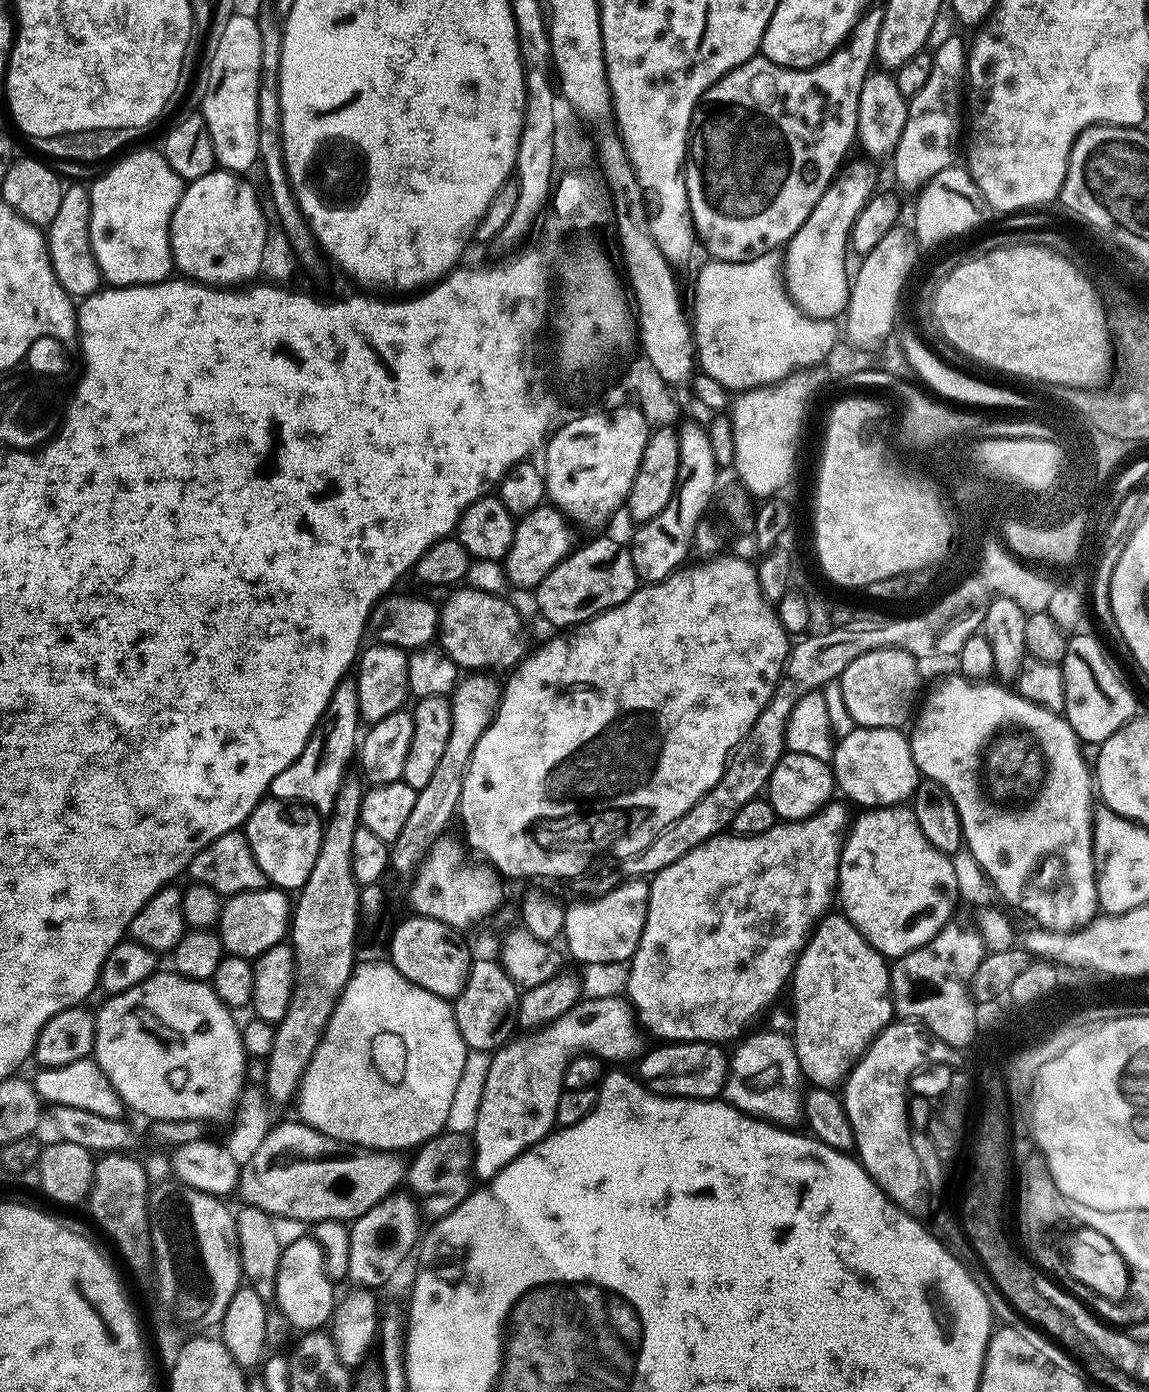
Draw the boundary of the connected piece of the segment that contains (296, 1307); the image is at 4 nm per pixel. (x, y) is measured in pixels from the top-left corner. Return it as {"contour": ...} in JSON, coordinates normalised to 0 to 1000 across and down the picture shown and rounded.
{"contour":[[[265,887],[261,891],[245,897],[244,909],[238,919],[240,924],[240,937],[244,943],[262,958],[279,955],[288,949],[291,942],[289,937],[290,920],[282,915],[282,904],[277,892],[271,887]]]}

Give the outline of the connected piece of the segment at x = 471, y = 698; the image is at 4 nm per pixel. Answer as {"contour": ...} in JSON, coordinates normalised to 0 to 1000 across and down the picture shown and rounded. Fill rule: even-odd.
{"contour":[[[411,484],[407,489],[398,491],[392,500],[393,507],[393,521],[392,530],[388,532],[388,540],[378,552],[374,562],[362,570],[360,582],[357,582],[357,588],[353,588],[353,593],[350,593],[350,599],[340,604],[339,621],[344,624],[365,624],[369,620],[376,606],[386,598],[386,594],[398,585],[402,570],[402,562],[407,552],[409,545],[413,542],[413,536],[416,530],[424,524],[425,519],[432,513],[432,508],[435,506],[437,499],[436,492],[431,491],[425,484]],[[372,612],[372,613],[372,613]]]}

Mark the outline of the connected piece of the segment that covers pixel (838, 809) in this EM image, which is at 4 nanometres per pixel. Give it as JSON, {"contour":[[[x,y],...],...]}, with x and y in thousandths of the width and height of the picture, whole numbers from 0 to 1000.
{"contour":[[[721,576],[700,589],[684,589],[677,591],[667,599],[656,599],[655,601],[641,601],[640,599],[628,599],[611,605],[601,614],[590,616],[587,622],[580,622],[580,625],[572,626],[567,630],[564,639],[564,656],[560,660],[560,667],[557,672],[557,676],[554,680],[554,685],[550,686],[546,693],[547,706],[545,708],[545,718],[553,725],[554,733],[561,739],[563,738],[574,749],[598,749],[601,747],[613,747],[615,750],[629,751],[630,747],[641,749],[645,746],[655,738],[654,732],[661,727],[665,727],[675,718],[679,712],[683,712],[687,706],[689,696],[693,694],[693,688],[700,680],[708,665],[714,659],[718,657],[717,652],[721,646],[725,646],[726,639],[729,635],[731,626],[731,611],[733,601],[740,592],[740,585],[728,576]]]}

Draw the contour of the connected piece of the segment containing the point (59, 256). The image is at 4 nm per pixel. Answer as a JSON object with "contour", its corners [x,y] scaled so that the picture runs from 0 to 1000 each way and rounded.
{"contour":[[[60,131],[54,139],[54,146],[50,148],[50,154],[47,159],[40,165],[42,184],[45,186],[45,193],[50,203],[64,214],[79,213],[88,209],[89,199],[87,192],[80,182],[78,174],[78,142],[77,136],[70,132]]]}

